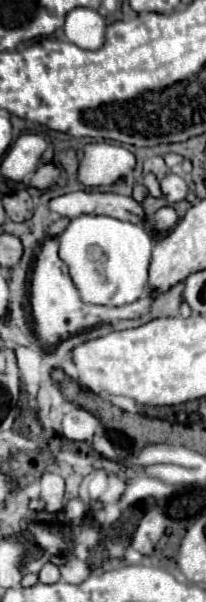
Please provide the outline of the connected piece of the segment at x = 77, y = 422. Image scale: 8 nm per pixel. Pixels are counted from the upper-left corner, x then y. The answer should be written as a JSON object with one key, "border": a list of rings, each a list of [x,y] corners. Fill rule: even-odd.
{"border":[[[76,408],[64,416],[64,422],[62,422],[64,430],[62,432],[70,440],[84,442],[84,440],[92,440],[98,424],[100,424],[100,420],[96,418],[96,414],[92,414],[90,410],[84,410],[84,408]]]}

